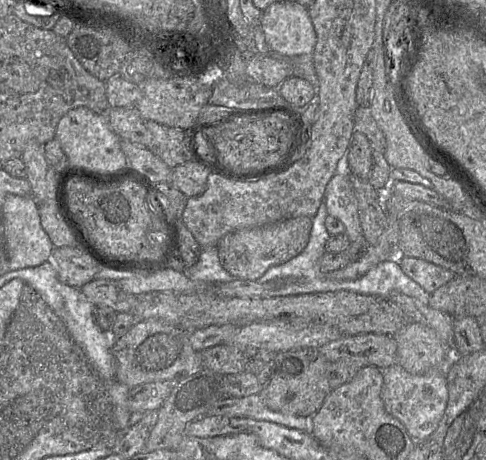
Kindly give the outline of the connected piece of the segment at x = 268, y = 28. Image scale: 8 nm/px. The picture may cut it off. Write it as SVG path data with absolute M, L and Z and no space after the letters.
M276 2L262 13L262 31L270 51L286 57L312 54L316 33L308 7L298 2Z

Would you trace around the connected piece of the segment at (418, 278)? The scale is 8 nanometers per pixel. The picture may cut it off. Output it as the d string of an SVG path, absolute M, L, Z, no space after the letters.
M399 255L397 258L405 274L429 294L432 294L456 276L454 272L424 259Z

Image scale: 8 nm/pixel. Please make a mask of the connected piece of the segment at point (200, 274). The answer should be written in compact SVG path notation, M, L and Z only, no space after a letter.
M202 247L197 263L186 267L184 273L192 280L207 282L229 282L236 279L221 265L217 247Z

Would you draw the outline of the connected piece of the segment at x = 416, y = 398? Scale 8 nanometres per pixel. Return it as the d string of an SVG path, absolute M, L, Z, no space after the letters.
M398 363L381 369L381 398L386 411L398 419L416 442L425 441L438 427L448 403L446 368L433 368L424 374L411 374Z

